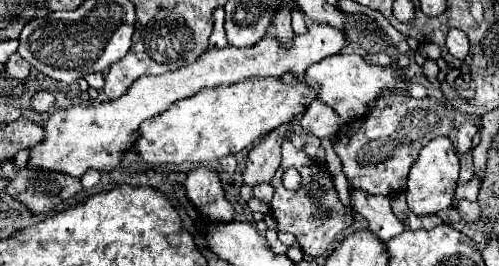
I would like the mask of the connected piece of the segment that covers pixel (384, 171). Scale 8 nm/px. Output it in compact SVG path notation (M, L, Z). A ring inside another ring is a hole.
M399 93L379 99L371 113L343 125L335 135L335 153L355 189L387 197L405 191L409 167L423 145L439 135L451 135L451 131L453 119L441 101L431 97L413 99L409 93Z

